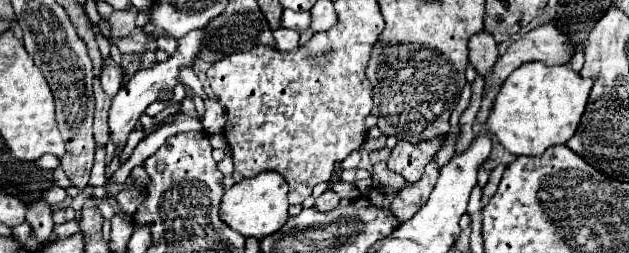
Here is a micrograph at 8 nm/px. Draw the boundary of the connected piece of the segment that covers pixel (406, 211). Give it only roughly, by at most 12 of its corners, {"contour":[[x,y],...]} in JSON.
{"contour":[[436,162],[426,166],[418,182],[402,188],[390,202],[398,222],[428,202],[436,178]]}

